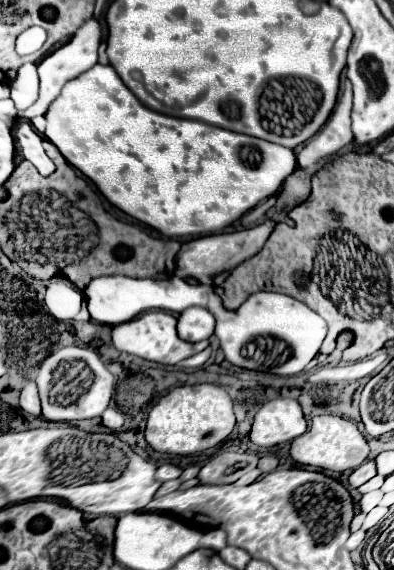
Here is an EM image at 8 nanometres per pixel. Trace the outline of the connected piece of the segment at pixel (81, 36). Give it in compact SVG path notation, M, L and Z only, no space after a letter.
M91 18L91 20L87 20L87 22L75 32L75 36L73 36L65 46L57 48L53 54L45 56L43 62L37 66L37 68L39 68L39 80L41 80L39 100L37 100L37 104L31 106L29 110L31 110L33 114L43 114L45 108L47 108L47 104L59 96L59 92L61 92L61 88L65 86L65 82L73 80L75 76L79 76L79 74L87 72L91 66L95 66L95 64L97 64L97 48L99 48L99 44L101 44L101 28L99 28L99 22L97 22L95 18Z

